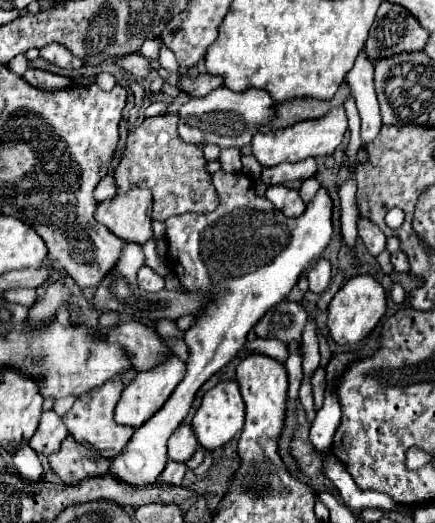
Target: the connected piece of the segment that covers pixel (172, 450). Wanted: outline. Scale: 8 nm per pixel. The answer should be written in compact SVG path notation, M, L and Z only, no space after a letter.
M181 424L169 438L169 458L175 462L187 462L197 450L199 442L189 424Z

